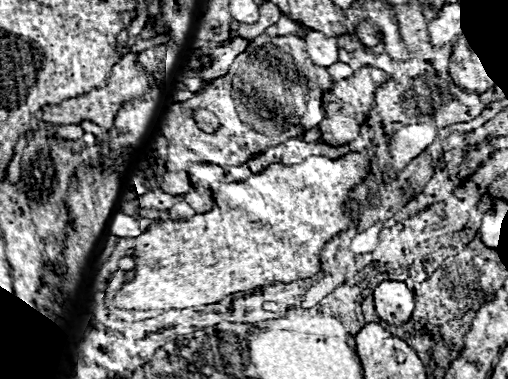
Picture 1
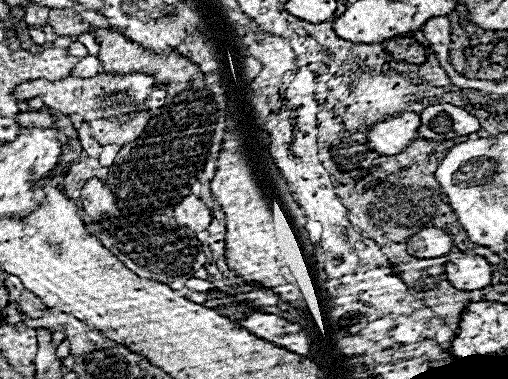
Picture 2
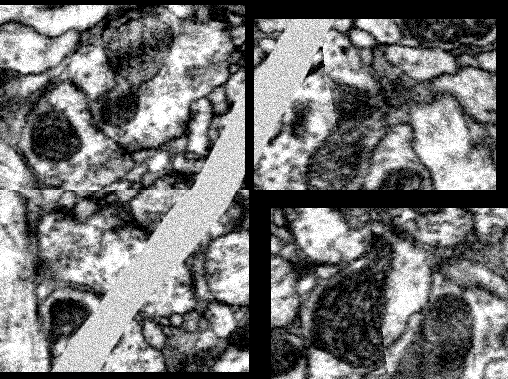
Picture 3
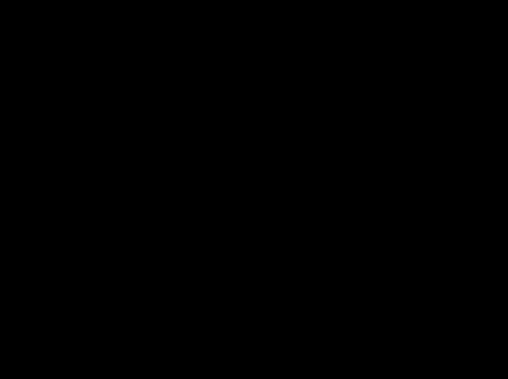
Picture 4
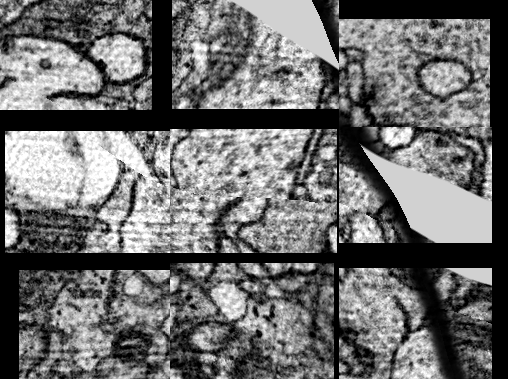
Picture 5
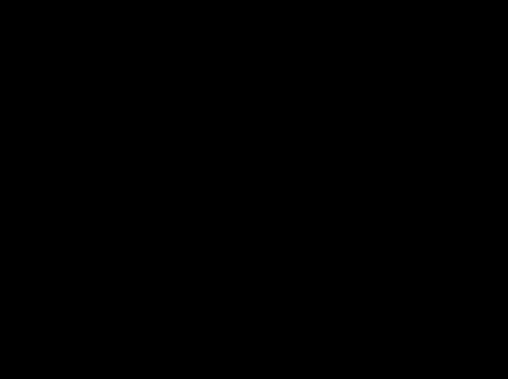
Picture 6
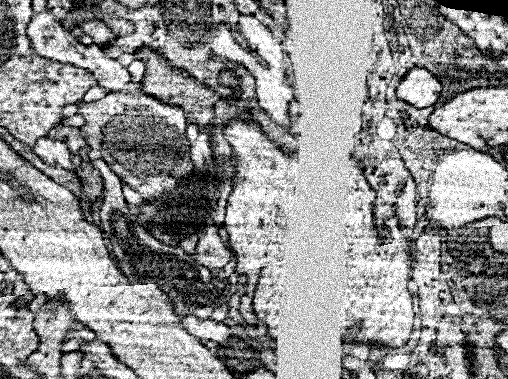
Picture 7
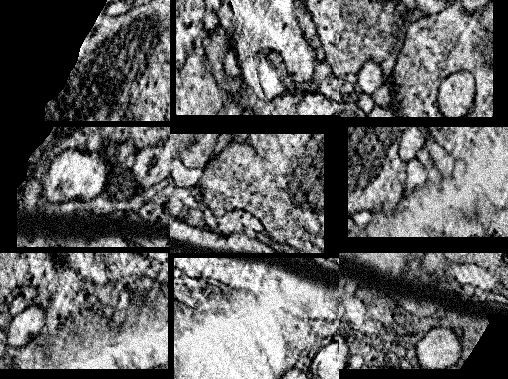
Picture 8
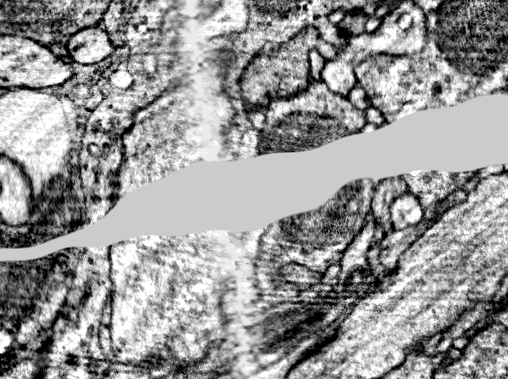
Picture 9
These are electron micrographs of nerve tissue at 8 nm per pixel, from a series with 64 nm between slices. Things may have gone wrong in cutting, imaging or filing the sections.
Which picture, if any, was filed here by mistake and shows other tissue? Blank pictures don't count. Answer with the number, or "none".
3

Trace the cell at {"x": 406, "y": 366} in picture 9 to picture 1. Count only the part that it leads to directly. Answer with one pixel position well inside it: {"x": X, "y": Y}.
{"x": 129, "y": 82}

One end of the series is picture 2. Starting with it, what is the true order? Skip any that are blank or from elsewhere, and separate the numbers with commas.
2, 7, 9, 1, 8, 5

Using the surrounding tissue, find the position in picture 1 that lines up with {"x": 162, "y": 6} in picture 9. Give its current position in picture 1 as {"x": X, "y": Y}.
{"x": 411, "y": 221}

